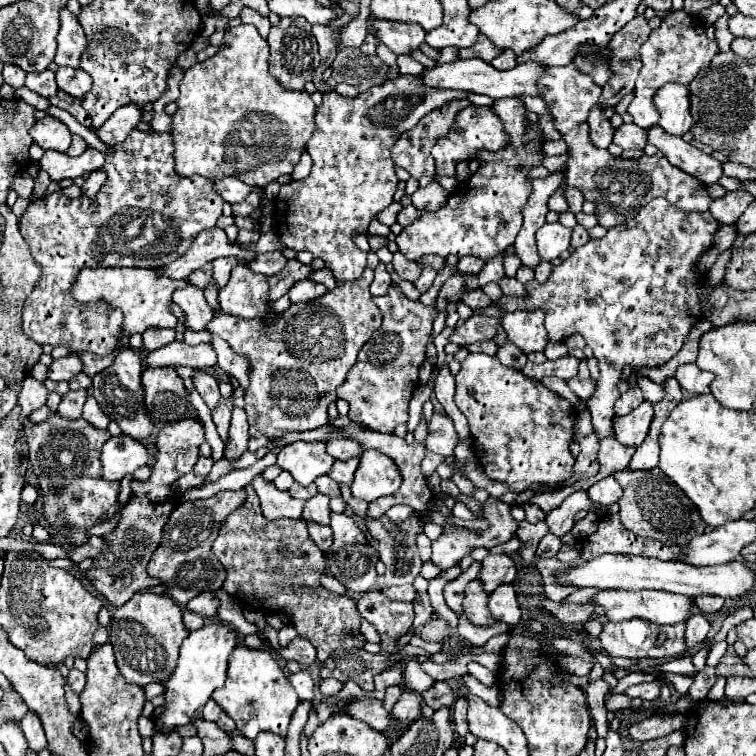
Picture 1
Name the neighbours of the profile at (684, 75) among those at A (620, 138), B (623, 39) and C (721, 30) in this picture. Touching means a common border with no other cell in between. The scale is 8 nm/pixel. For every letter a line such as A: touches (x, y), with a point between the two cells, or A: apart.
A: touches (639, 125)
B: touches (640, 60)
C: touches (717, 44)

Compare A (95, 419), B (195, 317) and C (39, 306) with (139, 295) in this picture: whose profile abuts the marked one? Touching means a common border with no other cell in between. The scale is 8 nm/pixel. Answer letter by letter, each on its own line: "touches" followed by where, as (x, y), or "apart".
A: apart
B: touches (174, 291)
C: touches (101, 299)

